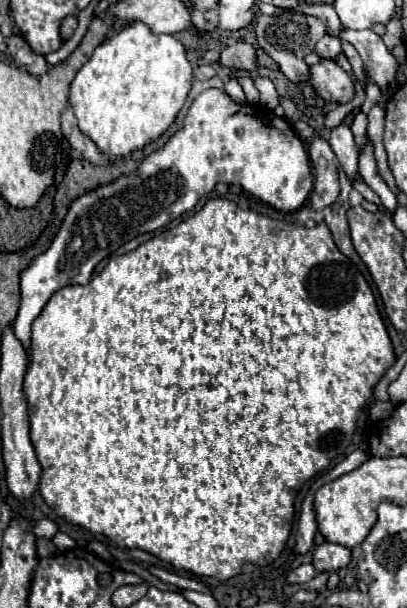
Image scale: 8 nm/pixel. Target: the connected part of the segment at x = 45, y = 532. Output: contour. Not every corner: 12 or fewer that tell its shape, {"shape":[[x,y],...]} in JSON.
{"shape":[[50,519],[34,521],[36,537],[52,539],[60,531]]}

